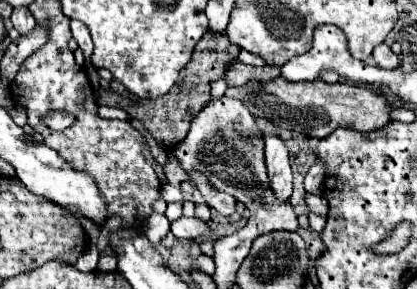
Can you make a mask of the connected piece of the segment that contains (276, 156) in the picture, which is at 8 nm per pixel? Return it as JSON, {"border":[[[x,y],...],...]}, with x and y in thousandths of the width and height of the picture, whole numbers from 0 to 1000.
{"border":[[[638,474],[638,578],[647,612],[647,647],[667,696],[695,696],[700,675],[700,592],[691,516],[671,474]]]}

